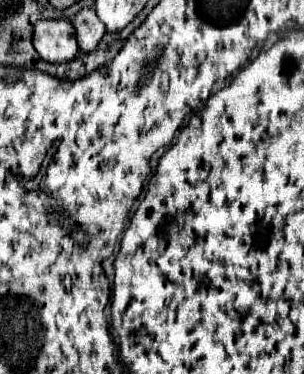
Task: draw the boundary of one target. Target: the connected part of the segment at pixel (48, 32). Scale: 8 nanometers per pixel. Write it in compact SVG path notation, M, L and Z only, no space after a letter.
M40 21L34 29L34 49L52 65L64 65L78 57L74 27L70 21Z

